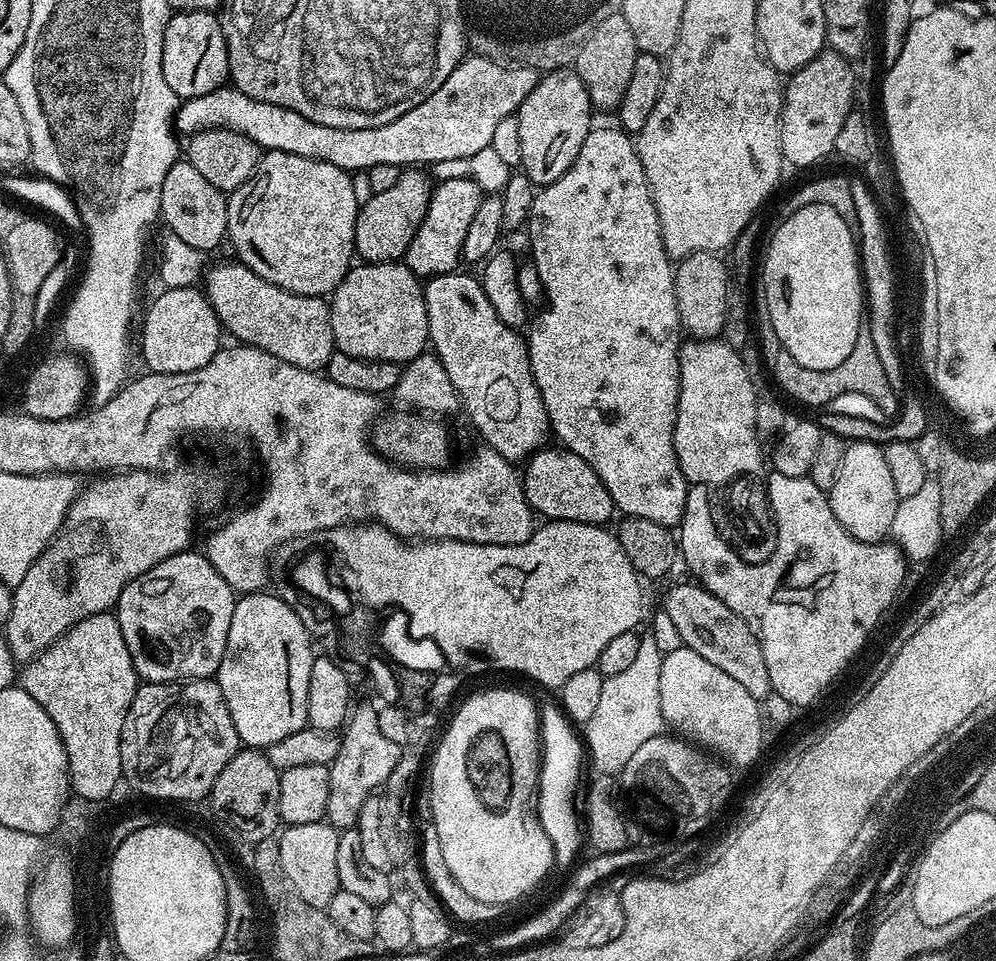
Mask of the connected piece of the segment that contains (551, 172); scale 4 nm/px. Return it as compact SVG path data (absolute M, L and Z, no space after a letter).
M567 67L559 68L537 79L534 90L526 94L522 106L515 114L518 134L522 138L520 168L523 175L528 176L534 186L558 182L558 178L562 178L562 174L570 170L574 158L578 158L578 150L582 150L582 142L586 142L586 134L593 127L592 115L594 115L594 109L586 94L586 86L582 86L582 78L578 78L576 71L569 70Z

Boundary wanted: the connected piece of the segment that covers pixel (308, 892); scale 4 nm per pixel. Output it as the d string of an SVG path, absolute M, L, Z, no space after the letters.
M324 820L289 824L279 833L282 867L287 877L295 883L299 897L310 906L327 909L330 898L334 898L334 894L341 889L338 882L339 837L336 827Z

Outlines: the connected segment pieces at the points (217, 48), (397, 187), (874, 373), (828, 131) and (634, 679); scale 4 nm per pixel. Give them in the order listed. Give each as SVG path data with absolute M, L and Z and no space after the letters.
M173 11L168 18L168 25L162 38L162 78L166 78L166 86L174 90L181 101L195 96L210 94L211 91L225 87L228 75L228 51L224 37L224 25L215 11L181 12Z
M420 170L401 171L400 177L392 183L390 190L373 192L372 197L359 205L356 213L356 250L355 255L361 261L370 264L391 264L403 261L406 250L418 230L422 226L422 218L426 216L428 209L428 199L432 197L433 181L428 181Z
M760 310L755 313L754 324L758 329L758 344L768 344L768 352L762 360L772 360L770 376L776 379L776 384L792 400L797 400L800 404L805 404L808 408L823 409L832 403L834 398L840 394L859 393L866 394L875 405L880 406L885 417L892 418L898 412L898 394L894 387L890 386L886 373L882 370L881 360L878 358L877 348L874 347L873 339L868 339L868 331L864 336L854 342L854 350L846 354L843 362L838 362L830 370L810 370L798 362L780 344L780 339L776 336L776 331L772 324L764 324L764 320L770 320L767 310Z
M825 50L820 52L805 68L799 68L787 77L783 85L784 109L780 115L780 149L785 161L796 168L808 168L819 160L833 155L838 138L838 130L842 130L842 122L853 112L852 95L856 92L856 76L852 73L853 65L837 52Z
M640 636L638 655L634 663L624 672L604 677L602 695L594 718L583 725L582 736L586 741L586 756L600 774L619 774L626 762L650 738L665 731L662 702L660 701L660 679L665 653L660 652L660 644L652 636Z

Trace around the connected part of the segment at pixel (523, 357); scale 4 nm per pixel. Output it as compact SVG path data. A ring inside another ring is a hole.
M463 270L427 277L424 301L431 351L442 362L446 374L450 374L450 382L460 397L463 411L468 411L477 434L484 439L481 441L502 454L509 463L525 461L533 452L539 451L547 441L544 439L550 436L546 406L530 370L525 337L517 329L506 326L506 322L494 314L494 306L490 306L490 298L486 298L479 279L475 275L467 276Z

